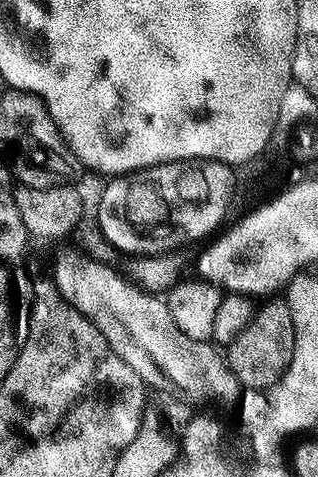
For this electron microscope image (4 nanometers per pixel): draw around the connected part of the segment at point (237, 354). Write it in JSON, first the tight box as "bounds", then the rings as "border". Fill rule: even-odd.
{"bounds":[224,297,294,389],"border":[[[274,297],[257,308],[254,319],[225,348],[224,362],[243,388],[268,389],[288,369],[294,352],[292,313],[285,298]]]}

